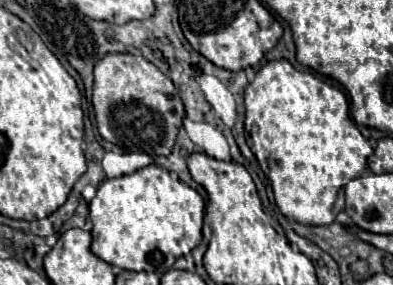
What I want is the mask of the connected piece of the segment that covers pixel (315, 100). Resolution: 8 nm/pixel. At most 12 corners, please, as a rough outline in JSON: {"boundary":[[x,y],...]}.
{"boundary":[[269,61],[245,131],[279,211],[331,225],[373,153],[345,93]]}

